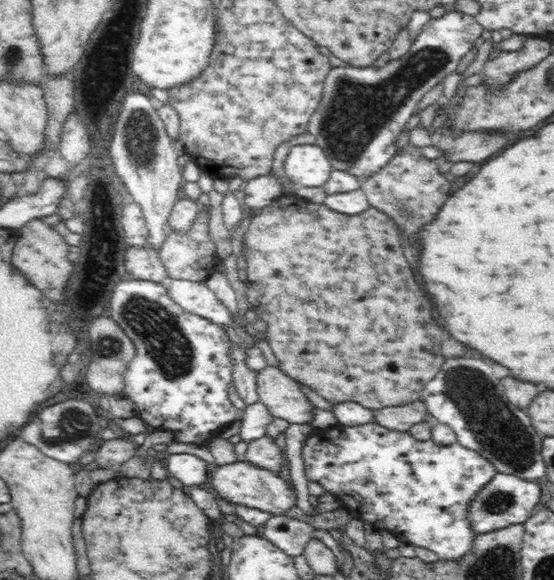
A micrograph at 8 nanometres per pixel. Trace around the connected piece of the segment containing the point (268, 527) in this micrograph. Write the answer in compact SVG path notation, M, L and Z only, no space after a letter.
M286 514L271 515L270 520L264 522L261 528L266 539L292 558L304 553L305 546L314 538L314 530L308 522Z

